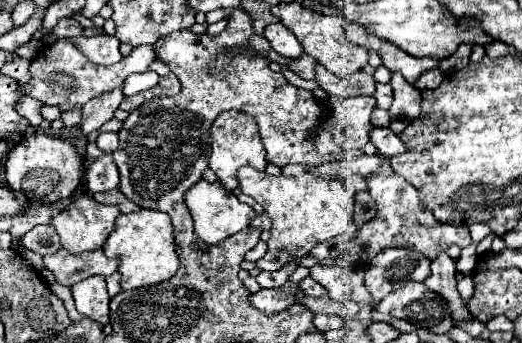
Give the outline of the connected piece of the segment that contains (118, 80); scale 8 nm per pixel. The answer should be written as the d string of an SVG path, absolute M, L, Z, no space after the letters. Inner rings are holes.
M57 41L53 45L43 45L35 59L31 61L31 73L33 81L23 85L25 93L29 97L39 99L45 105L57 105L61 111L83 107L89 99L99 95L99 89L109 91L123 83L123 79L129 73L143 73L149 69L149 65L155 61L155 53L151 45L140 45L133 48L131 55L123 57L119 63L111 67L99 67L91 63L71 41Z

